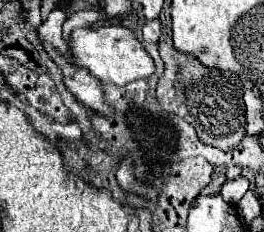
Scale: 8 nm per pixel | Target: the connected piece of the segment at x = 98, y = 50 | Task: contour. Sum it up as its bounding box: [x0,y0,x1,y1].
[66,23,154,85]

